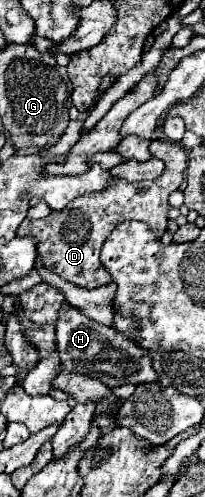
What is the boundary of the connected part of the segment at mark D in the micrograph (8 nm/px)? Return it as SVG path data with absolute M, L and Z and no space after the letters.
M156 139L150 143L150 153L162 159L166 165L166 171L158 179L150 183L130 183L122 177L114 177L114 187L110 187L110 191L98 191L98 195L80 195L74 199L74 203L70 203L70 207L62 211L50 211L48 217L38 221L24 219L16 231L16 237L38 239L38 253L44 267L58 273L62 279L84 289L108 285L110 275L106 275L106 269L100 263L100 249L106 241L106 235L110 235L118 223L136 219L146 223L156 237L162 237L170 209L168 195L180 187L188 167L188 153L180 143Z

